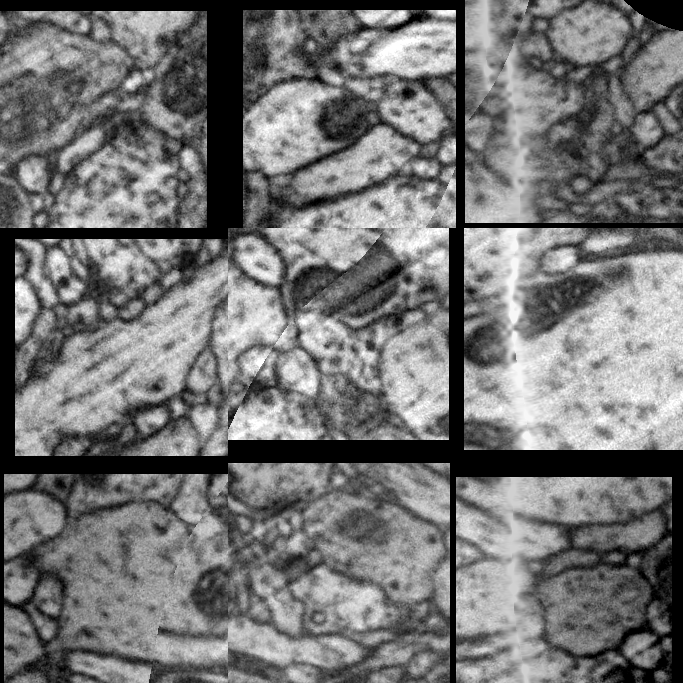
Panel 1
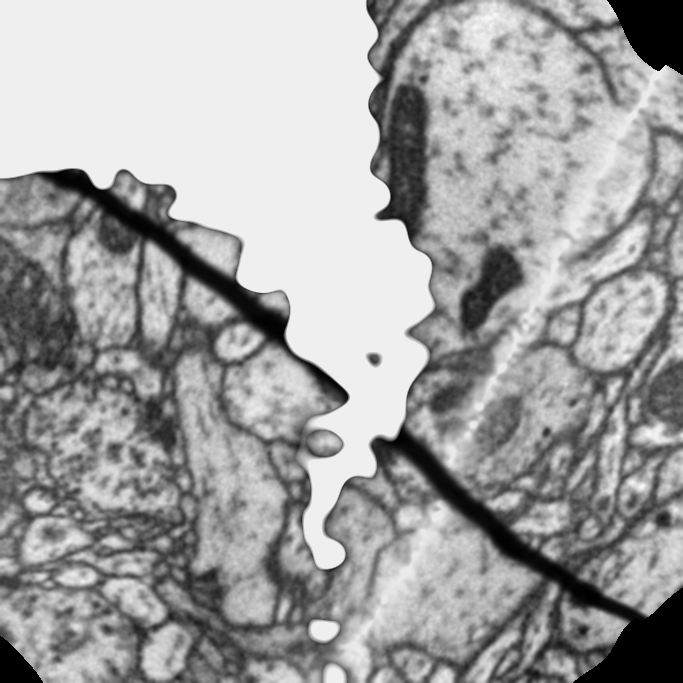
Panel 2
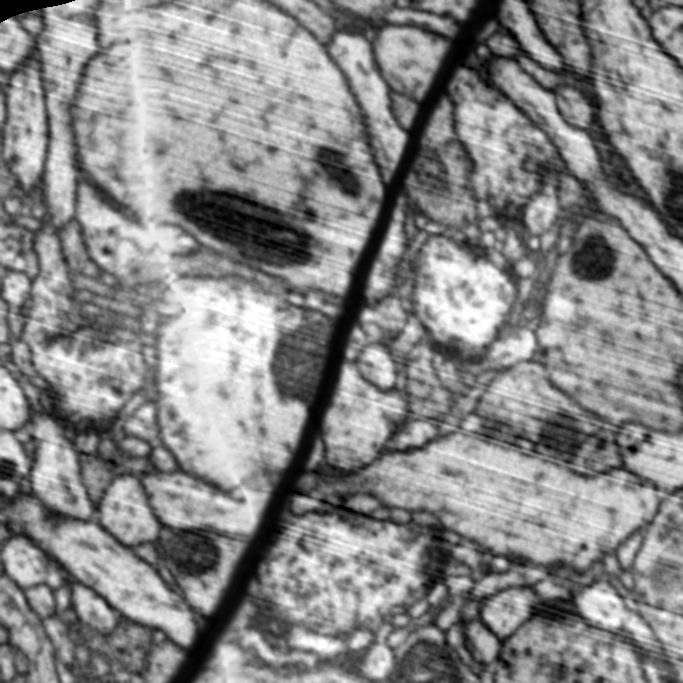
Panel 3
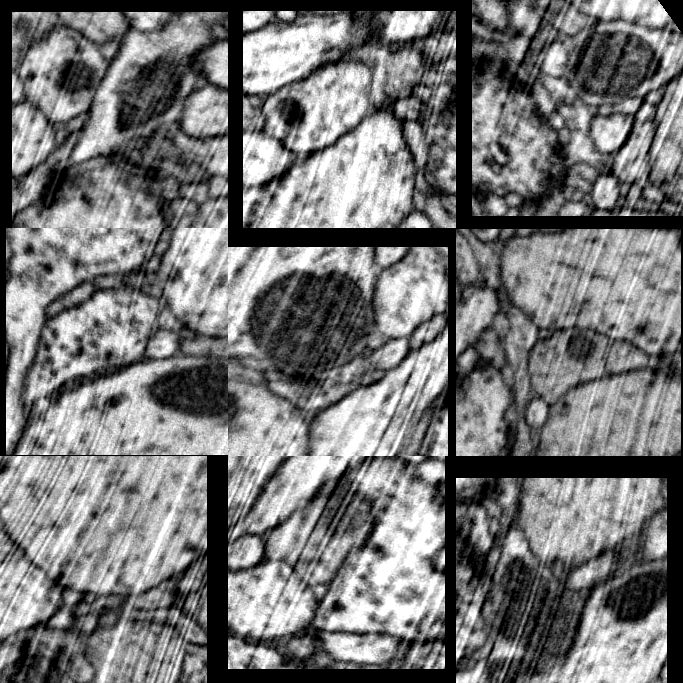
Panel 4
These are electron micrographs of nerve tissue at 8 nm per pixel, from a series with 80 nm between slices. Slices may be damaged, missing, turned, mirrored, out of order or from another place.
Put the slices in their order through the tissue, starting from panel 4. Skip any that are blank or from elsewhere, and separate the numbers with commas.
4, 3, 1, 2

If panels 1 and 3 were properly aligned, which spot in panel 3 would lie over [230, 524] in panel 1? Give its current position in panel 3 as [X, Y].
[536, 277]

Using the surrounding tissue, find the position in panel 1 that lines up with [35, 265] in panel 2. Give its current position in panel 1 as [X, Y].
[273, 55]

